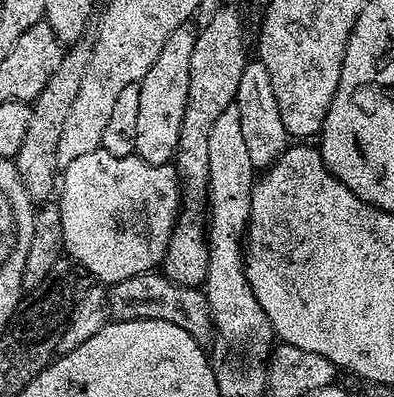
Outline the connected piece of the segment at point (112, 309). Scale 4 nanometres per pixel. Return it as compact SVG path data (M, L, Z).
M150 272L114 283L107 292L110 317L126 322L135 319L164 320L191 333L193 339L206 343L213 334L209 301L200 287L179 285L162 273Z

